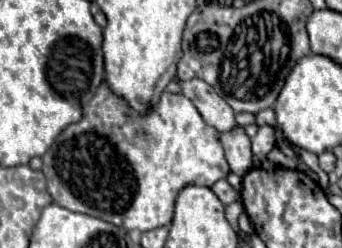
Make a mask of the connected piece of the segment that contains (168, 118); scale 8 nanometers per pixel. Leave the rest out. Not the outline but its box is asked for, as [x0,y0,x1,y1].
[42,82,230,232]

